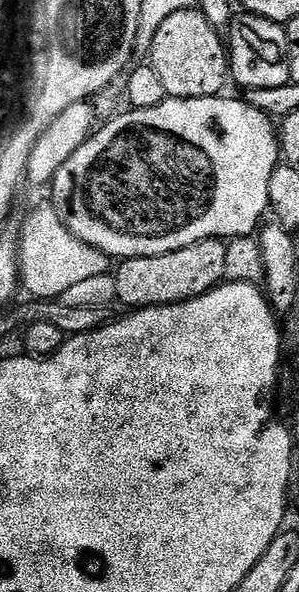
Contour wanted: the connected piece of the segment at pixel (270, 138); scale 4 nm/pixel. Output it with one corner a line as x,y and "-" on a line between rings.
220,94
209,98
189,98
188,100
168,98
152,108
131,108
118,116
110,117
104,123
107,124
104,128
103,125
96,127
90,138
75,151
73,158
69,158
69,162
65,162
65,166
61,166
61,170
57,170
57,174
50,182
49,200
63,225
81,242
101,250
109,257
123,260
132,260
138,256
169,254
193,246
193,242
202,240
230,242
241,236
252,235
264,223
271,207
269,178
273,178
273,170
281,163
281,141
272,117
257,110
252,104
248,104
246,99
226,100
225,97
226,95

